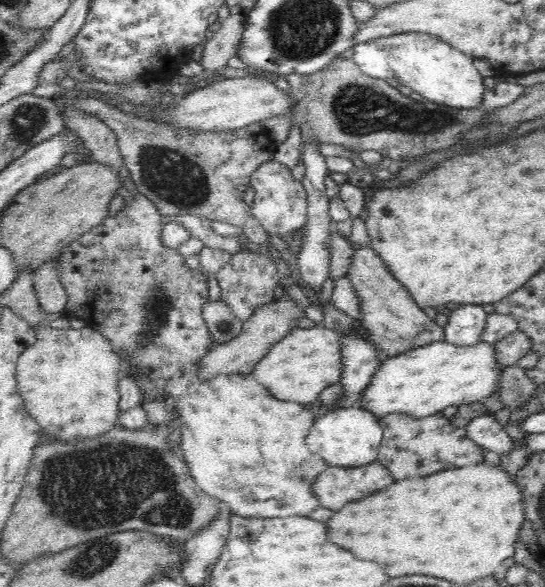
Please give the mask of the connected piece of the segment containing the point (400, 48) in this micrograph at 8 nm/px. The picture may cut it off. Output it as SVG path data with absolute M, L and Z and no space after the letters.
M412 32L370 39L354 47L353 60L365 75L384 80L396 78L426 100L450 108L478 108L486 89L473 58L430 34Z

